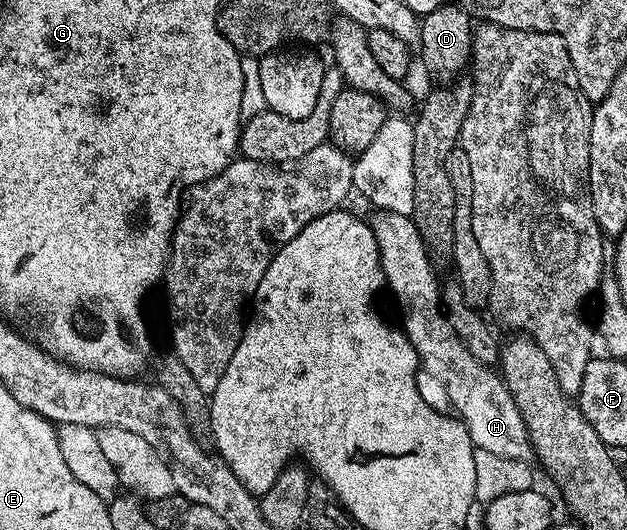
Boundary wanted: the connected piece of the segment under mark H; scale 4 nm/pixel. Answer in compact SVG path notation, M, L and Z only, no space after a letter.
M379 212L376 217L370 225L379 247L383 279L386 287L391 287L403 311L401 327L413 350L417 350L422 371L427 371L447 391L455 407L454 415L467 427L469 438L476 448L501 454L501 458L530 461L533 449L527 438L521 410L517 410L517 402L502 375L494 367L477 362L477 358L469 354L469 346L457 338L457 330L453 330L441 303L441 280L435 277L436 265L427 252L414 219L392 212Z

